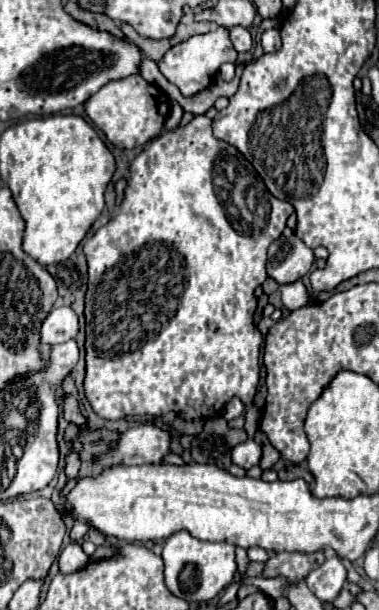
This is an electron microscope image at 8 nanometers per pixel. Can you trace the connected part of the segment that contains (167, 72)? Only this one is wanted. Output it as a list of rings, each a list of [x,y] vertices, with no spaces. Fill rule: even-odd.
[[[218,26],[212,32],[192,36],[186,42],[180,42],[180,44],[172,46],[162,56],[162,60],[158,60],[158,68],[160,68],[160,72],[164,74],[164,78],[168,82],[178,86],[182,96],[194,96],[194,94],[202,92],[204,88],[208,88],[214,82],[214,78],[216,78],[216,74],[220,70],[220,64],[224,64],[224,62],[232,62],[234,64],[236,58],[238,58],[238,52],[234,50],[234,46],[230,42],[228,28]]]

